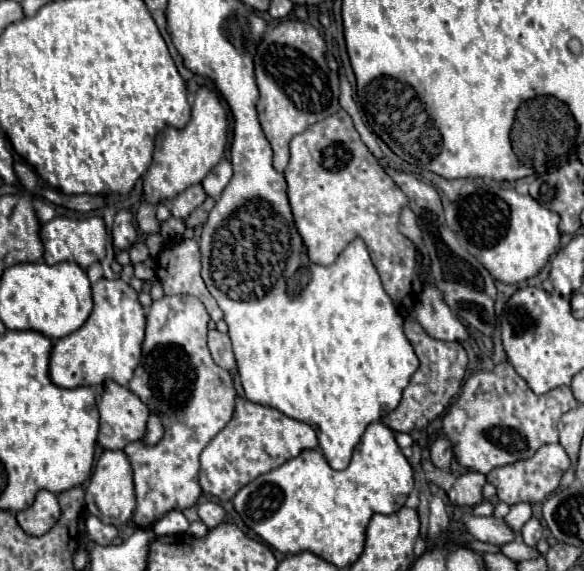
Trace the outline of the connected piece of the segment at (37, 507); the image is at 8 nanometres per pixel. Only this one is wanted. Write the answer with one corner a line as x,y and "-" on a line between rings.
39,491
35,503
29,509
17,513
17,523
27,535
41,537
59,521
59,517
61,507
57,503
57,497
49,491

